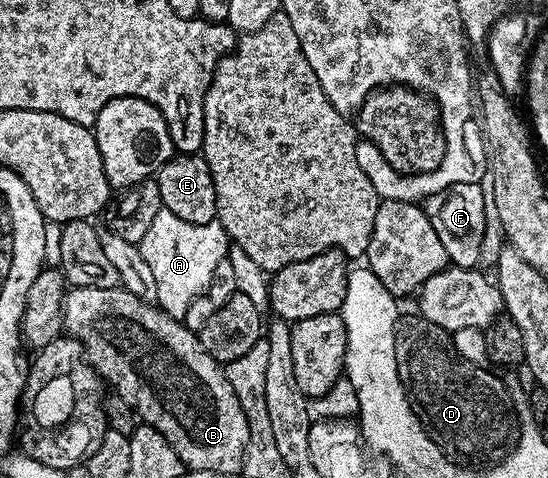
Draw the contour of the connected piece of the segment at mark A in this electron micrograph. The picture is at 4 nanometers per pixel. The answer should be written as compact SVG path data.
M163 210L155 214L155 222L151 222L151 230L143 234L139 247L155 274L158 286L156 303L169 316L182 318L191 302L208 293L215 268L230 255L231 241L220 223L183 222L183 218L175 218L175 214Z

